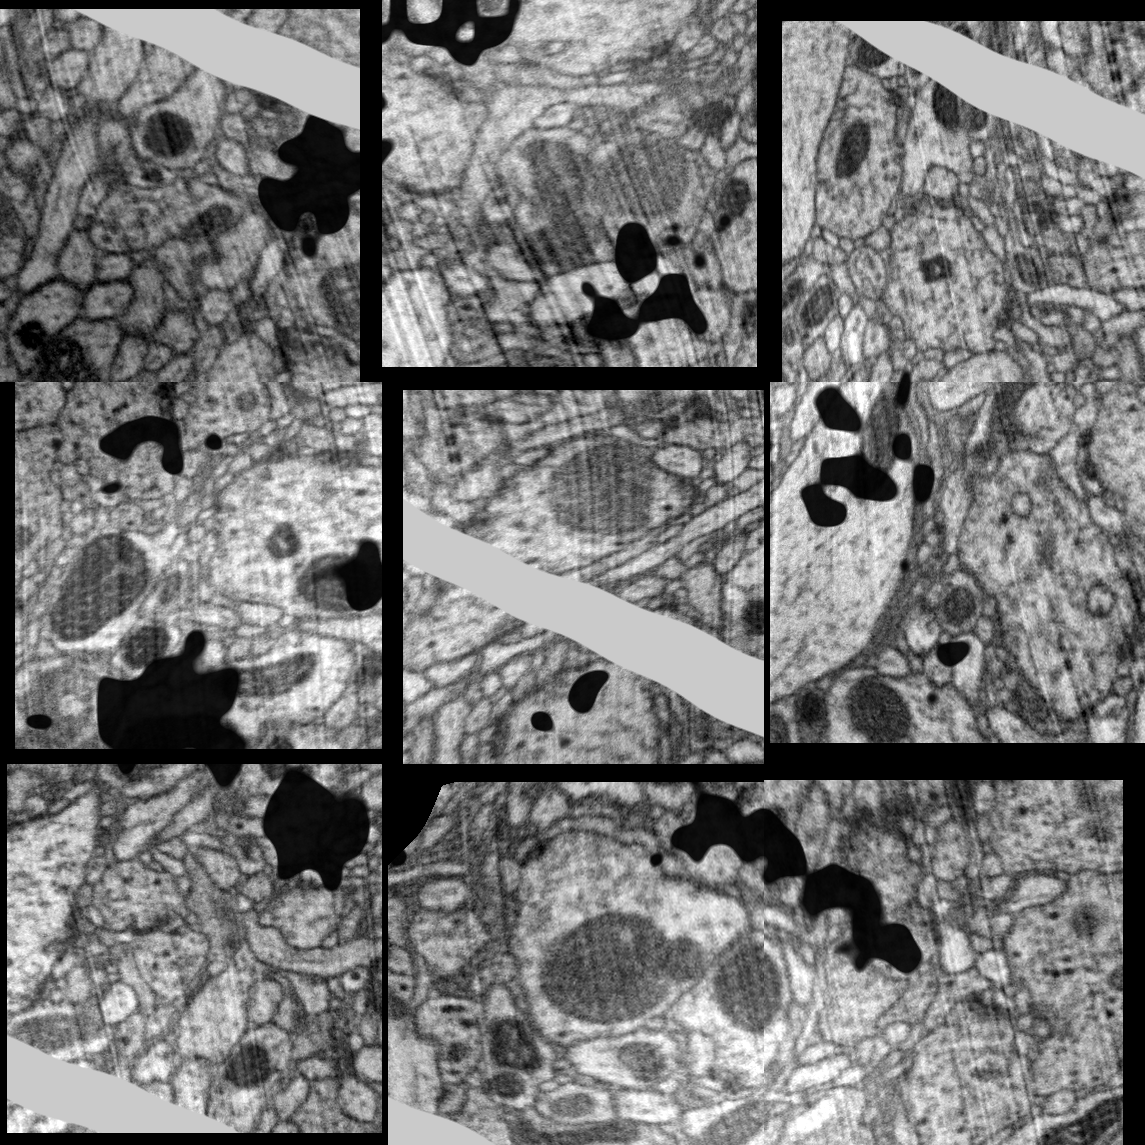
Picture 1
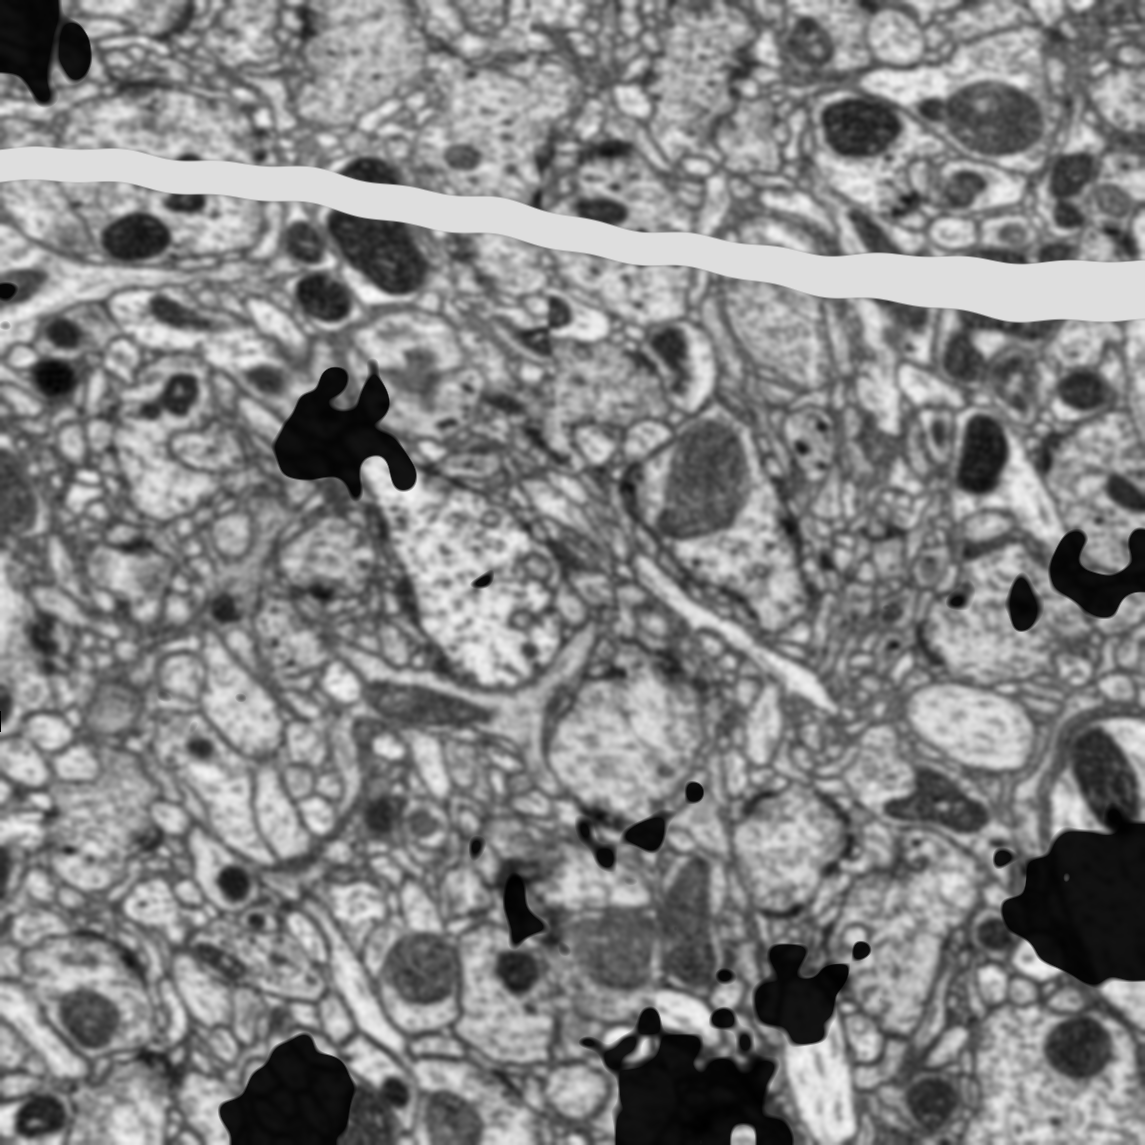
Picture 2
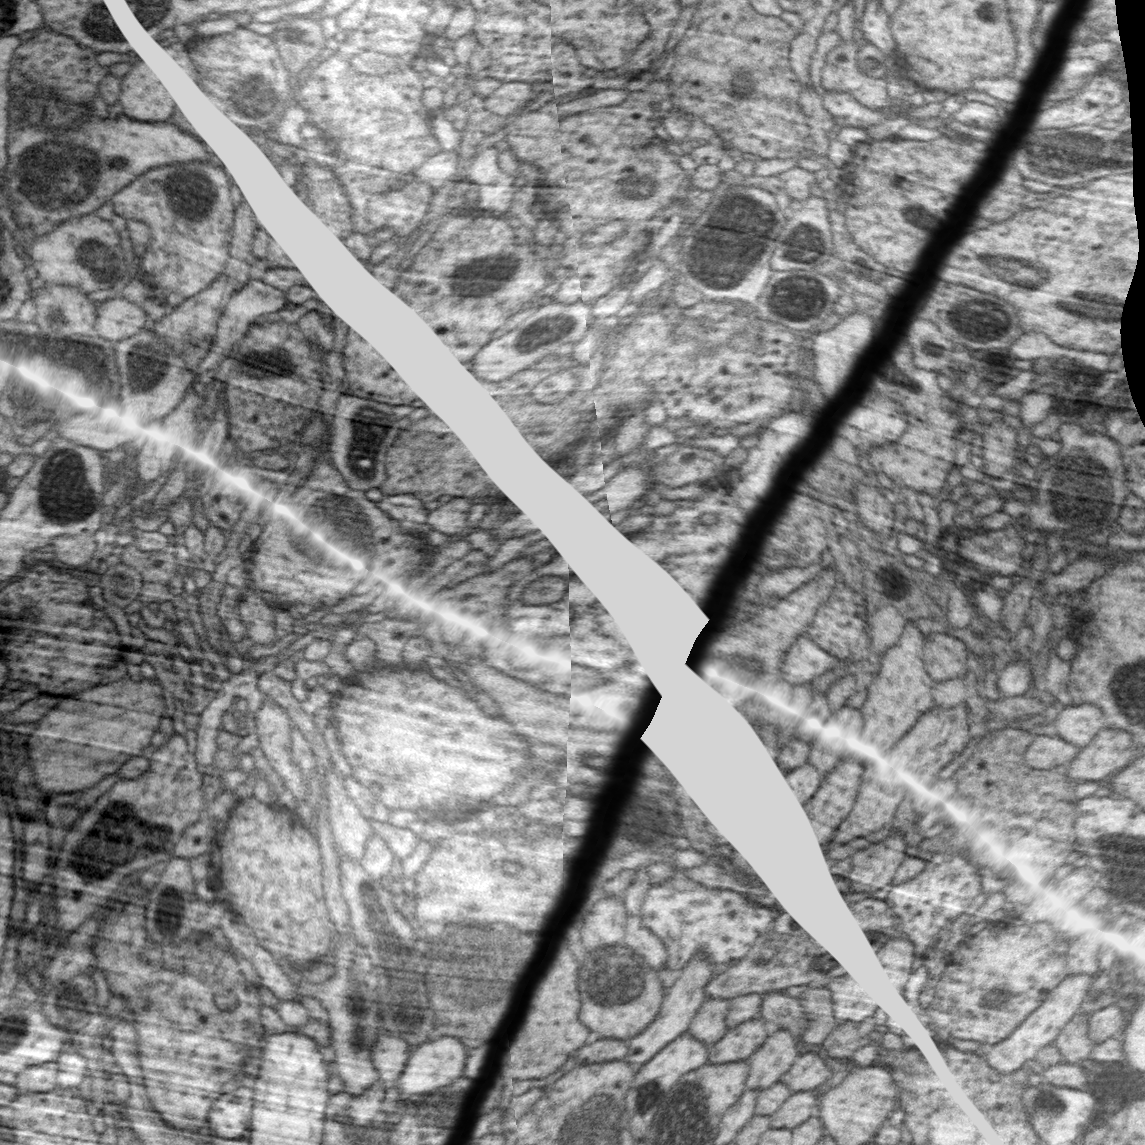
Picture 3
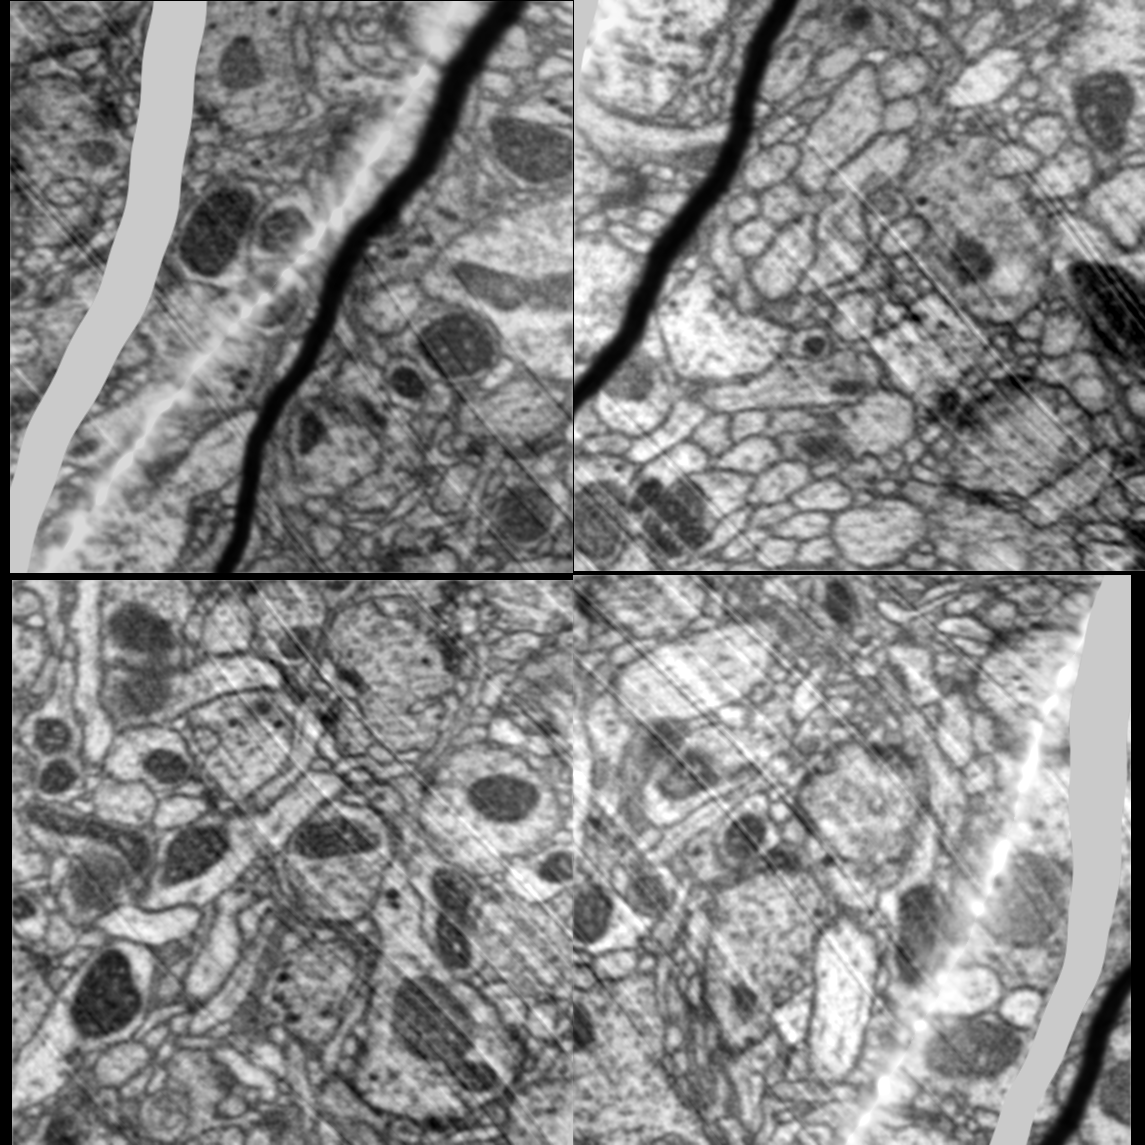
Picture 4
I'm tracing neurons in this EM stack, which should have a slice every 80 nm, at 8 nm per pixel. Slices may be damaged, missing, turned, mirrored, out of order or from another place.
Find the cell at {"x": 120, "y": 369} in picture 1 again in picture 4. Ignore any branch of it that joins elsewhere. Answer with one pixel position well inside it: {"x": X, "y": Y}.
{"x": 730, "y": 526}

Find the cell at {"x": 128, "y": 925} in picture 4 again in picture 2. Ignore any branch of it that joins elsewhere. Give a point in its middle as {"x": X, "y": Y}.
{"x": 922, "y": 388}

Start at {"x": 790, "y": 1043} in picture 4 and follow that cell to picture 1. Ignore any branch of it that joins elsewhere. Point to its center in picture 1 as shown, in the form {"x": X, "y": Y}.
{"x": 1106, "y": 735}

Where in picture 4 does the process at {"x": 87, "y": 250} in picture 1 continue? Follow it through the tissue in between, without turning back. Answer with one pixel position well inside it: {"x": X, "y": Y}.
{"x": 712, "y": 437}

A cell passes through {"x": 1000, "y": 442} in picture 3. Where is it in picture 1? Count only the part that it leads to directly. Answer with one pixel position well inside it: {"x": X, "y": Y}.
{"x": 377, "y": 791}

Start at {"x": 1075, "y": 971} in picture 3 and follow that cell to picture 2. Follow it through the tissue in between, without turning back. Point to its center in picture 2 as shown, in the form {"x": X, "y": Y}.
{"x": 5, "y": 959}

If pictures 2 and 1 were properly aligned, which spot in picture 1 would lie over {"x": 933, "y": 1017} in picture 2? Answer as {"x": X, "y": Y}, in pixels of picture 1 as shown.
{"x": 1032, "y": 709}

